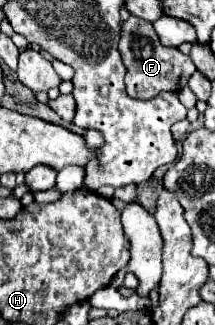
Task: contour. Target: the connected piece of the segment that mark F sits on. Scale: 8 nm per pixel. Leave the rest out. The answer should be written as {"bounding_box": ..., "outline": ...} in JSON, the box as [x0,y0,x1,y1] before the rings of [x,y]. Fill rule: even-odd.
{"bounding_box":[120,17,196,99],"outline":[[[130,17],[126,23],[122,23],[120,55],[126,65],[126,91],[132,99],[152,99],[160,91],[180,91],[196,71],[188,55],[182,55],[178,49],[164,47],[152,23],[138,17]]]}

